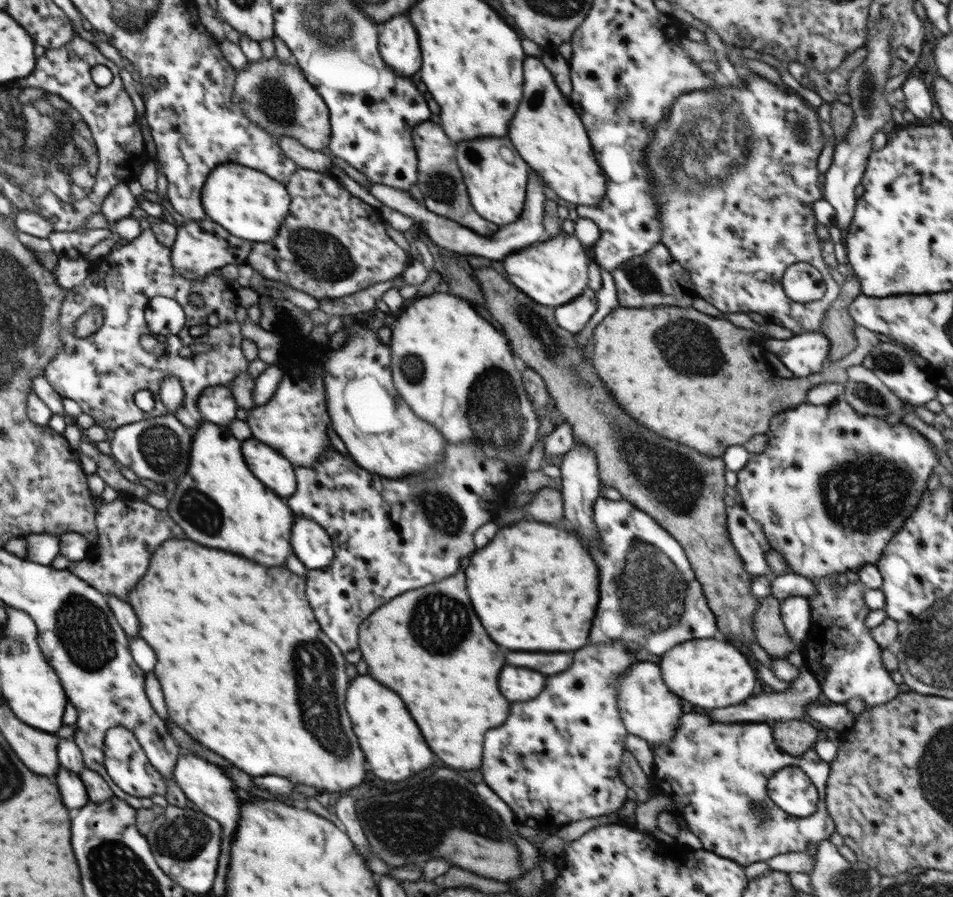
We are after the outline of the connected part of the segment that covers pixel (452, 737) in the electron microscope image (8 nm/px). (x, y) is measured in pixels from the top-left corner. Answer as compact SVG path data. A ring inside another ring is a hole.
M463 571L440 582L405 592L377 608L361 622L359 647L370 674L392 688L410 710L432 752L448 766L481 768L484 734L504 724L510 704L498 692L498 674L504 666L504 652L484 632L468 598Z

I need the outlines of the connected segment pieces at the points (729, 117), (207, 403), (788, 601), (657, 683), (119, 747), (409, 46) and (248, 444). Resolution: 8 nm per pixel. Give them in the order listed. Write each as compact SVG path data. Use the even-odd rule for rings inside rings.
M752 73L740 77L739 84L732 86L732 84L722 84L708 87L705 90L692 91L694 100L696 100L696 122L688 122L686 126L680 126L680 140L674 142L673 154L676 156L675 162L671 162L670 158L666 158L664 163L650 164L646 162L646 167L649 166L653 176L655 177L654 185L656 185L654 199L660 201L659 203L659 219L661 224L661 243L666 245L670 251L671 257L678 261L691 276L692 282L695 286L697 296L710 302L722 313L726 312L758 312L760 316L766 319L767 323L776 324L776 326L784 326L791 330L793 334L799 335L805 332L814 332L821 330L821 324L824 320L826 311L831 308L831 304L838 298L840 294L840 284L830 275L830 267L822 259L822 245L820 245L819 237L816 235L817 218L813 209L813 204L818 200L823 200L824 193L820 190L820 182L818 182L818 156L824 148L825 137L820 129L820 121L814 107L808 101L800 96L797 91L789 91L780 87L765 77ZM698 100L702 104L706 102L718 102L718 106L700 106ZM804 127L807 132L805 140L799 140L797 136L797 128ZM797 262L807 262L815 266L825 279L827 286L824 296L820 300L813 300L808 304L802 302L794 302L788 298L782 286L782 277L784 276L787 266L796 264Z
M210 386L202 391L200 396L200 412L204 422L229 426L237 420L236 411L239 409L229 386Z
M789 596L781 600L781 619L795 643L803 642L811 627L811 606L803 596Z
M635 662L620 676L615 691L618 712L628 734L640 736L651 747L661 747L669 743L682 716L682 700L666 688L662 672L656 664Z
M118 726L109 730L105 736L105 767L116 786L126 794L146 798L154 794L164 796L168 792L168 777L162 776L149 761L149 757L132 729Z
M397 14L379 30L380 55L398 76L412 77L421 70L419 36L406 14Z
M250 438L241 443L248 469L262 484L284 500L295 494L297 476L290 460L260 440Z

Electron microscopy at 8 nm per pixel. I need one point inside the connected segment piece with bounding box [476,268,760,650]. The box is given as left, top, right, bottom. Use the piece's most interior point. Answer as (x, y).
(683, 491)

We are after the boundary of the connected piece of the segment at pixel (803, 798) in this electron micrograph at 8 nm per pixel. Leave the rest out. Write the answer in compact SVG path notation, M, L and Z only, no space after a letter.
M797 766L775 772L767 782L768 796L788 814L806 818L817 809L819 792L810 777Z

